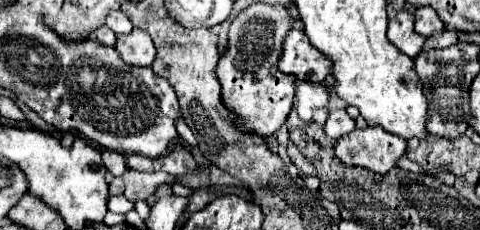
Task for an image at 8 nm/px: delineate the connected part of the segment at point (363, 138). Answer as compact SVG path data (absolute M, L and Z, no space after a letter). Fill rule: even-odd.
M368 126L364 130L352 130L338 138L336 156L346 166L362 166L378 174L386 174L396 166L398 158L406 152L406 140L380 130L380 126Z

